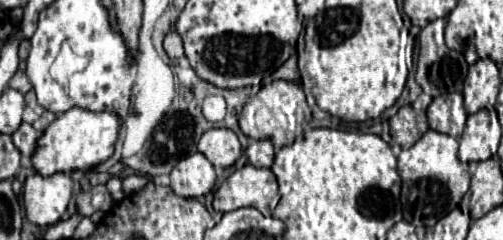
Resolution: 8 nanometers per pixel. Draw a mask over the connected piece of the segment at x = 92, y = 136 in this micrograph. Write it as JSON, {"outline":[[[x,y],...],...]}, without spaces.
{"outline":[[[79,106],[59,114],[51,126],[43,132],[37,144],[37,152],[31,158],[33,168],[41,176],[51,176],[53,172],[71,172],[71,170],[89,170],[101,162],[105,162],[117,142],[119,118],[111,112],[91,112]]]}

